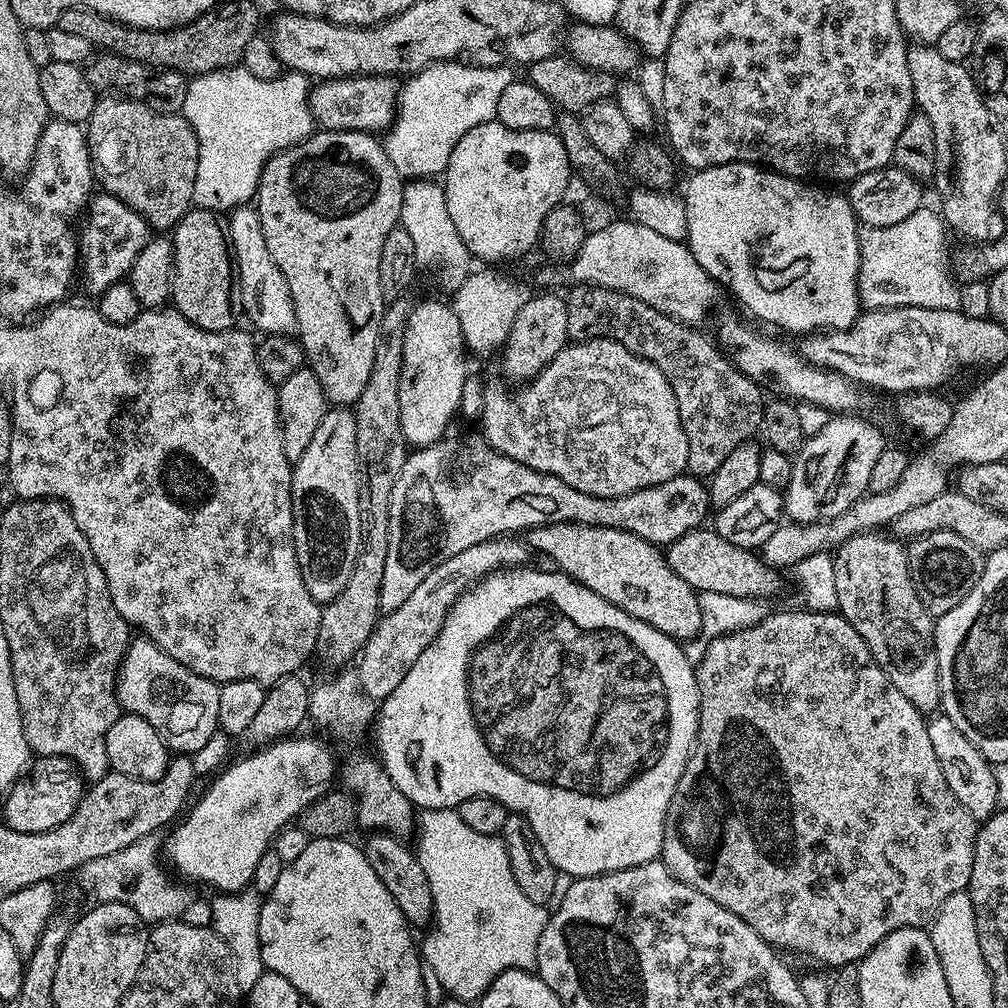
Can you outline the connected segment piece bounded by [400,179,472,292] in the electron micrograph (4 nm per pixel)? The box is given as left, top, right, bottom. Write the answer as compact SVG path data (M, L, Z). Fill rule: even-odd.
M417 179L409 181L403 192L402 214L400 226L404 228L410 238L413 239L414 252L417 265L424 268L436 268L441 284L453 292L469 276L472 265L472 255L465 243L462 242L454 222L450 220L449 210L446 208L446 200L443 187L429 179Z

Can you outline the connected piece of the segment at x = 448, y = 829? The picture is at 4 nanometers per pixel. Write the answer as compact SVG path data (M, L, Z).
M450 808L424 810L418 816L420 841L414 844L416 857L426 870L432 895L432 918L428 933L422 940L422 960L427 971L445 988L454 1000L479 1001L480 997L502 974L511 968L532 970L538 958L538 938L550 915L547 907L530 902L518 882L514 882L514 870L510 870L510 858L500 836L477 834L471 826L466 826L457 812Z

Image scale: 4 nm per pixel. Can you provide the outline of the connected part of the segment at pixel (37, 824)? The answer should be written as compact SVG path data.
M59 756L41 759L39 763L36 769L31 769L32 777L30 772L27 778L7 789L5 796L8 797L4 800L3 823L26 834L45 832L62 826L62 822L66 822L70 814L78 810L80 800L86 791L86 781L75 764L61 760Z

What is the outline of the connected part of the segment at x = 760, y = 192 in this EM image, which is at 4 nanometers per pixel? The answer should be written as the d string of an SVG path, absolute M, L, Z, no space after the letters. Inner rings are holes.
M719 164L702 168L691 173L688 189L682 192L682 199L686 206L686 226L688 227L688 249L698 258L698 266L706 270L717 284L728 288L744 303L748 312L753 312L760 320L773 324L776 328L785 328L788 332L812 334L817 330L843 330L852 327L856 317L862 311L860 303L860 287L858 274L860 273L860 228L854 210L850 206L847 195L827 192L827 187L817 186L812 182L794 176L783 176L781 172L771 171L759 164Z

